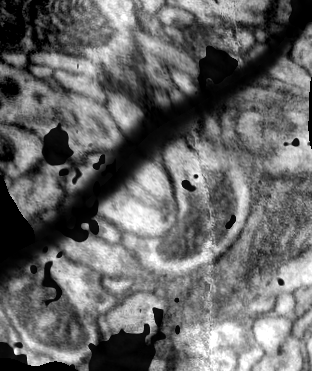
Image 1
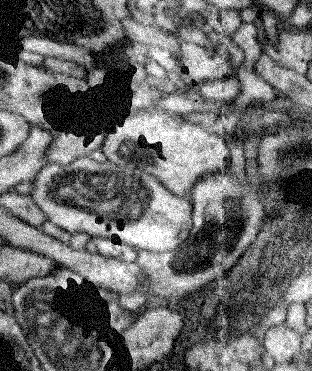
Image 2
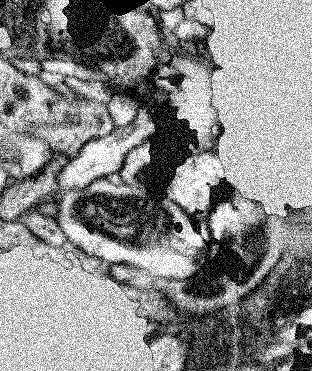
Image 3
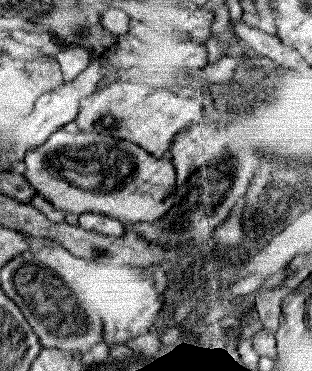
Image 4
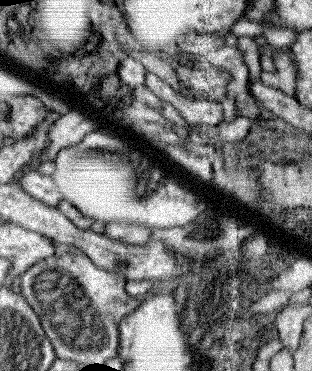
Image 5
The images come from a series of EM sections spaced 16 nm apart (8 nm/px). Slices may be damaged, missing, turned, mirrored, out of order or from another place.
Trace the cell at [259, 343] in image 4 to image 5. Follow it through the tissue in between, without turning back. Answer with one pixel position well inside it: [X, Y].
[283, 363]

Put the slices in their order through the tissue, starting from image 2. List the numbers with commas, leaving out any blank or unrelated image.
2, 1, 3, 5, 4

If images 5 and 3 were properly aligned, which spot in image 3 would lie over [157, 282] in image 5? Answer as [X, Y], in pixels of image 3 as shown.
[160, 325]

